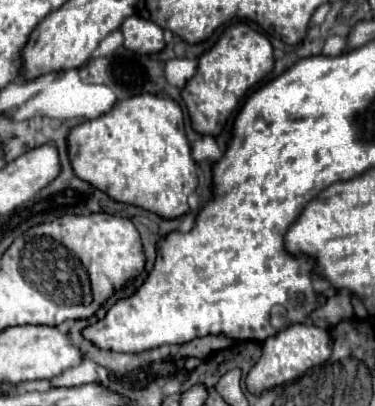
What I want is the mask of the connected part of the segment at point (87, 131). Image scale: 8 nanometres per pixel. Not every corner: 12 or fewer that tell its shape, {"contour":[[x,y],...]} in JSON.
{"contour":[[136,95],[68,135],[74,173],[164,219],[196,161],[180,105]]}

